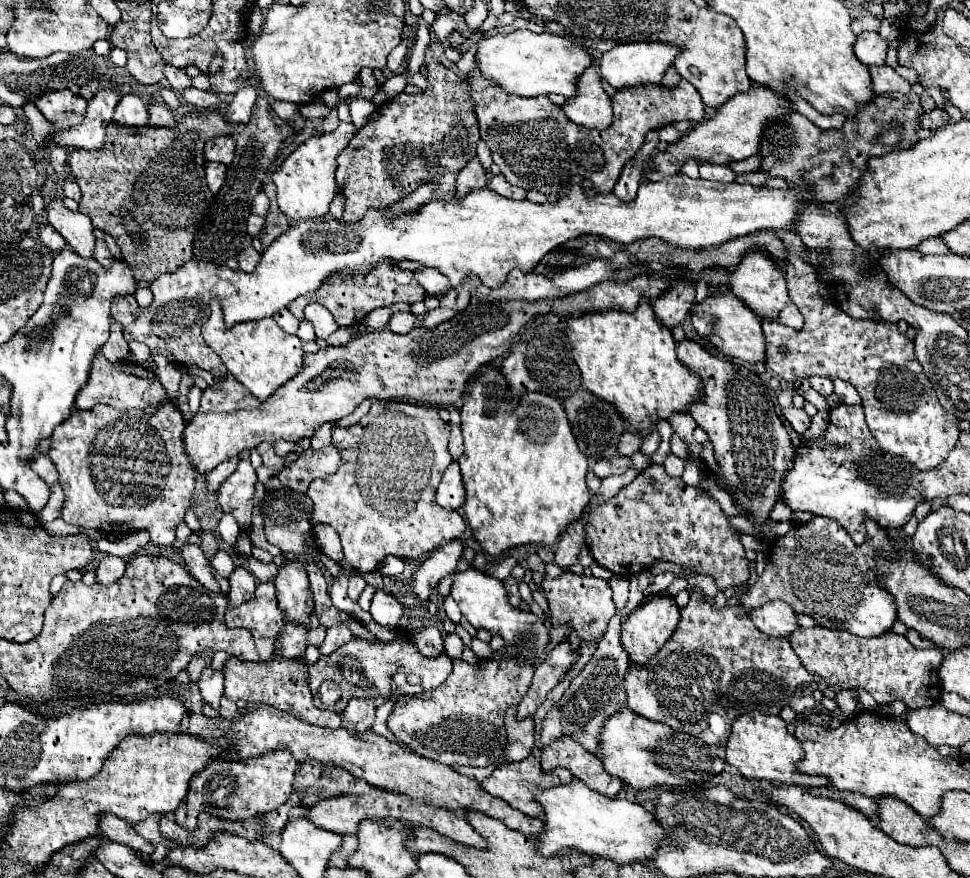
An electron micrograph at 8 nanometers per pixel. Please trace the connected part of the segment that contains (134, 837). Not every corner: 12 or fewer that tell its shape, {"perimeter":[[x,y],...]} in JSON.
{"perimeter":[[102,814],[102,834],[138,854],[152,854],[154,846],[118,816]]}

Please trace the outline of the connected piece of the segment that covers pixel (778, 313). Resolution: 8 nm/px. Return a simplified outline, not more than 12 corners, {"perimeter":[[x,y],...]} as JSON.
{"perimeter":[[754,250],[730,286],[758,318],[802,330],[784,270]]}

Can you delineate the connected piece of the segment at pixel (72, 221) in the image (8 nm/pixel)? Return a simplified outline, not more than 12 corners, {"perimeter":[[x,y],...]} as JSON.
{"perimeter":[[48,202],[48,224],[74,252],[92,258],[94,234],[86,214]]}

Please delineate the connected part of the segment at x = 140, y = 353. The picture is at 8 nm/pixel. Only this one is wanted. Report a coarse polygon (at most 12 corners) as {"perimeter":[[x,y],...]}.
{"perimeter":[[130,342],[130,352],[138,364],[152,358],[144,343]]}

